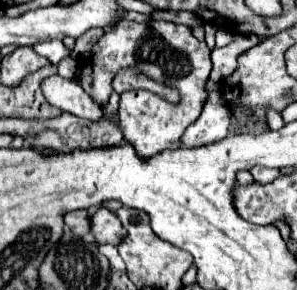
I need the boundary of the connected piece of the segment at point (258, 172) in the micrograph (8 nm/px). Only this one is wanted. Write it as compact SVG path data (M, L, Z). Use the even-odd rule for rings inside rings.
M254 168L254 170L250 170L250 174L254 176L254 180L258 182L258 184L270 184L279 176L281 176L280 170L266 170L266 168Z

